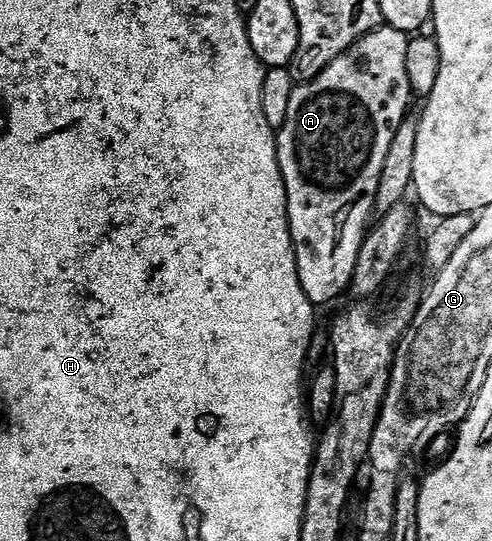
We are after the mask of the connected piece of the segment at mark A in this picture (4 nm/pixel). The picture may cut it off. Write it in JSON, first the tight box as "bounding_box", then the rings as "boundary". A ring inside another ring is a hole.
{"bounding_box":[275,24,411,307],"boundary":[[[380,24],[370,33],[364,33],[351,47],[347,47],[335,59],[331,59],[309,81],[294,84],[291,91],[291,99],[287,99],[287,119],[275,130],[277,139],[277,158],[279,159],[279,171],[283,175],[283,187],[287,195],[287,219],[289,220],[289,234],[293,240],[293,254],[297,264],[299,275],[299,287],[303,287],[303,295],[315,307],[321,307],[328,301],[336,299],[340,293],[344,294],[349,287],[351,271],[355,269],[355,255],[359,255],[359,247],[365,238],[365,231],[371,221],[373,213],[373,200],[375,199],[375,187],[379,187],[379,170],[383,168],[383,158],[387,155],[387,146],[391,143],[391,135],[395,135],[395,127],[407,115],[405,109],[409,105],[411,90],[407,83],[407,43],[409,37],[403,31],[387,24]]]}

